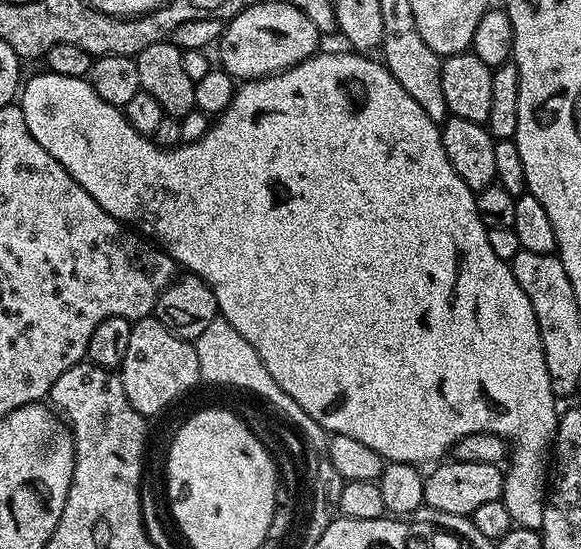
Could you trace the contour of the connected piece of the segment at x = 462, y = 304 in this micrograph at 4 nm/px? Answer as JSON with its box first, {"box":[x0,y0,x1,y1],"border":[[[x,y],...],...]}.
{"box":[20,50,560,529],"border":[[[319,50],[304,62],[300,62],[288,70],[275,72],[272,76],[263,76],[261,80],[247,80],[239,83],[234,97],[231,99],[231,104],[211,123],[204,138],[191,144],[181,143],[177,148],[172,149],[161,148],[154,143],[151,137],[138,135],[137,130],[127,122],[125,111],[101,100],[96,94],[96,90],[90,85],[89,79],[86,78],[67,78],[65,74],[41,70],[42,72],[36,73],[30,81],[27,79],[21,85],[20,107],[24,114],[24,122],[28,122],[28,130],[32,130],[32,138],[36,138],[36,142],[40,142],[40,146],[44,146],[44,150],[48,150],[48,154],[52,154],[52,158],[56,158],[56,162],[60,162],[60,166],[64,166],[64,170],[68,170],[68,174],[72,174],[75,182],[84,186],[84,190],[88,190],[88,194],[92,198],[96,198],[96,202],[100,206],[104,206],[104,210],[108,210],[108,214],[112,214],[112,218],[116,218],[119,225],[129,226],[141,233],[143,237],[149,238],[155,245],[160,246],[161,251],[166,252],[174,259],[175,265],[182,267],[183,264],[186,267],[183,269],[189,275],[200,277],[210,287],[212,294],[216,294],[219,317],[229,322],[232,330],[236,330],[236,334],[240,334],[240,338],[244,338],[244,342],[248,342],[248,346],[252,346],[252,350],[256,350],[256,354],[260,354],[260,362],[264,362],[268,374],[272,374],[272,378],[276,378],[276,386],[280,386],[280,390],[284,390],[284,394],[288,394],[288,398],[292,398],[292,402],[296,402],[296,406],[300,406],[300,410],[304,410],[304,414],[308,414],[308,418],[318,422],[329,434],[356,438],[356,442],[364,442],[364,446],[376,450],[376,454],[380,454],[383,461],[404,462],[419,466],[441,461],[445,457],[442,455],[445,452],[447,455],[461,436],[477,432],[491,432],[497,436],[503,436],[508,441],[509,448],[508,463],[505,465],[502,477],[501,500],[508,506],[508,514],[512,514],[517,527],[541,529],[548,495],[548,465],[552,460],[552,441],[558,431],[560,408],[554,405],[556,397],[552,390],[552,382],[548,378],[548,362],[544,362],[544,346],[540,342],[536,314],[532,314],[532,302],[528,302],[528,294],[524,294],[524,290],[520,290],[520,282],[516,282],[509,263],[498,258],[488,244],[487,228],[484,226],[484,222],[480,222],[480,214],[476,210],[474,201],[476,193],[468,186],[464,186],[460,174],[456,174],[456,170],[452,170],[452,162],[448,162],[448,154],[444,154],[444,142],[439,124],[432,122],[432,118],[428,118],[428,114],[424,114],[424,109],[408,95],[404,86],[400,86],[400,82],[396,82],[396,78],[392,78],[392,74],[381,59],[370,60],[374,58],[361,52],[345,51],[325,52],[325,50]]]}

